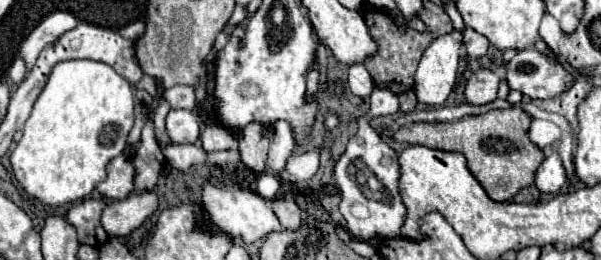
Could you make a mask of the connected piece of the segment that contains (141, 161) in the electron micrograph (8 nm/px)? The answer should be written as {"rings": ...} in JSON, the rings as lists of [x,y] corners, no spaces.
{"rings":[[[148,120],[142,130],[142,142],[140,142],[140,148],[136,150],[132,162],[136,166],[136,182],[134,182],[136,192],[152,190],[158,182],[158,176],[160,176],[160,170],[164,164],[164,156],[160,152],[156,136],[154,136],[152,120]]]}

